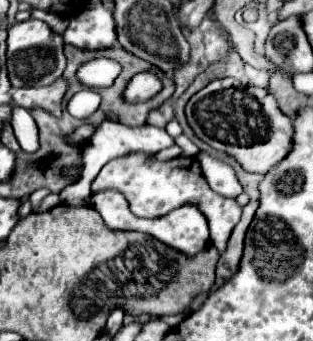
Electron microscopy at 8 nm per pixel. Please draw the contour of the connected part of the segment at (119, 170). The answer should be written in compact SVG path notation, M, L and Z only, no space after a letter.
M127 154L127 158L115 158L109 162L109 166L103 166L99 176L91 184L91 192L99 192L105 188L117 188L121 190L131 206L131 212L141 218L157 218L165 216L171 210L195 204L201 212L205 212L205 218L209 222L209 232L215 240L211 240L219 252L225 250L225 244L231 236L231 230L241 218L241 206L235 198L225 198L217 192L213 192L201 174L201 166L197 158L173 158L173 160L153 160L153 154Z

